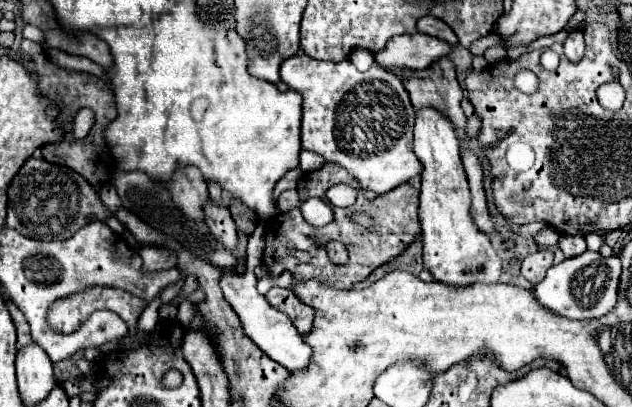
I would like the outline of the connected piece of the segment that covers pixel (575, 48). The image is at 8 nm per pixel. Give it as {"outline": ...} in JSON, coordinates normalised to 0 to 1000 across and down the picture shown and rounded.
{"outline":[[[911,71],[911,76],[902,76],[896,101],[892,101],[892,130],[902,150],[915,155],[921,150],[924,140],[924,125],[927,125],[927,111],[924,111],[924,91],[921,91],[921,76]]]}

